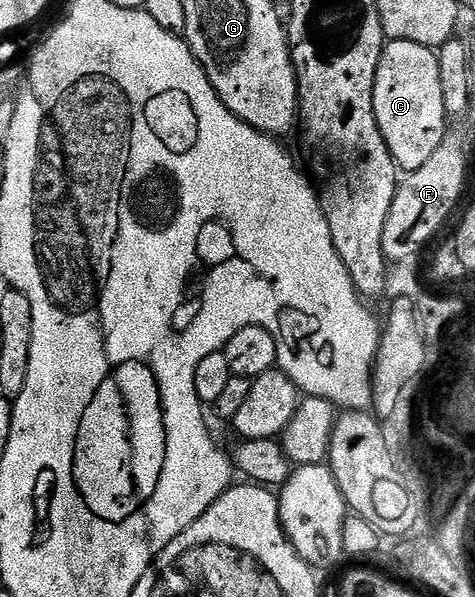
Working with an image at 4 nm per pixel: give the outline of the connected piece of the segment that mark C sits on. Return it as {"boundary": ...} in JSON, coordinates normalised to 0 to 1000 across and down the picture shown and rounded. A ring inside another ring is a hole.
{"boundary":[[[819,67],[792,116],[787,181],[796,214],[832,273],[855,290],[884,283],[943,224],[920,90],[903,79],[876,75],[876,69]]]}

